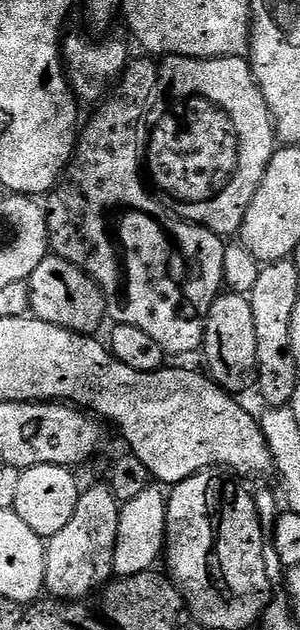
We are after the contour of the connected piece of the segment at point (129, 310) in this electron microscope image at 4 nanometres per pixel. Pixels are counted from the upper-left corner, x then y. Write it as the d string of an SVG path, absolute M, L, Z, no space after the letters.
M131 58L127 62L126 70L122 72L116 86L109 92L108 98L101 104L103 107L87 123L85 120L78 142L74 145L74 156L70 158L70 163L66 166L66 170L62 172L58 186L49 192L44 203L44 210L48 233L50 234L50 251L62 259L67 259L69 263L74 263L84 273L88 273L96 280L98 288L102 290L106 298L107 316L111 320L114 318L115 324L127 323L128 325L136 325L136 329L144 329L144 333L148 333L148 337L152 337L152 341L156 341L156 345L160 345L166 350L167 356L174 357L174 355L186 355L189 351L194 351L197 347L199 350L203 346L206 338L206 318L224 287L224 255L227 244L224 242L223 236L212 233L208 228L191 220L183 219L181 214L171 211L165 202L157 203L150 196L149 189L142 184L142 171L144 175L144 131L142 135L142 122L146 119L146 106L150 103L150 94L153 93L154 87L156 91L160 83L159 64L153 58L142 58L146 59Z

